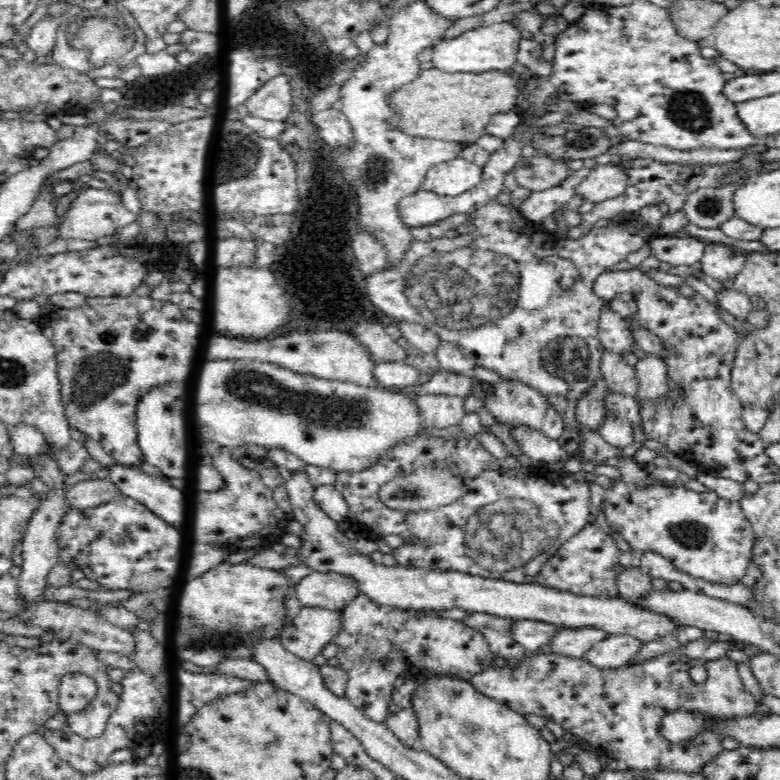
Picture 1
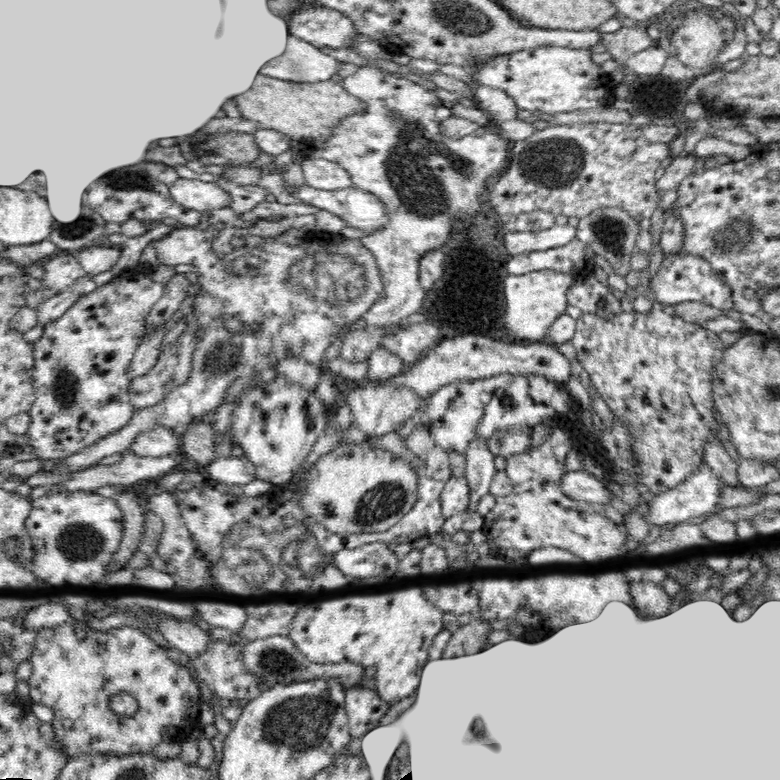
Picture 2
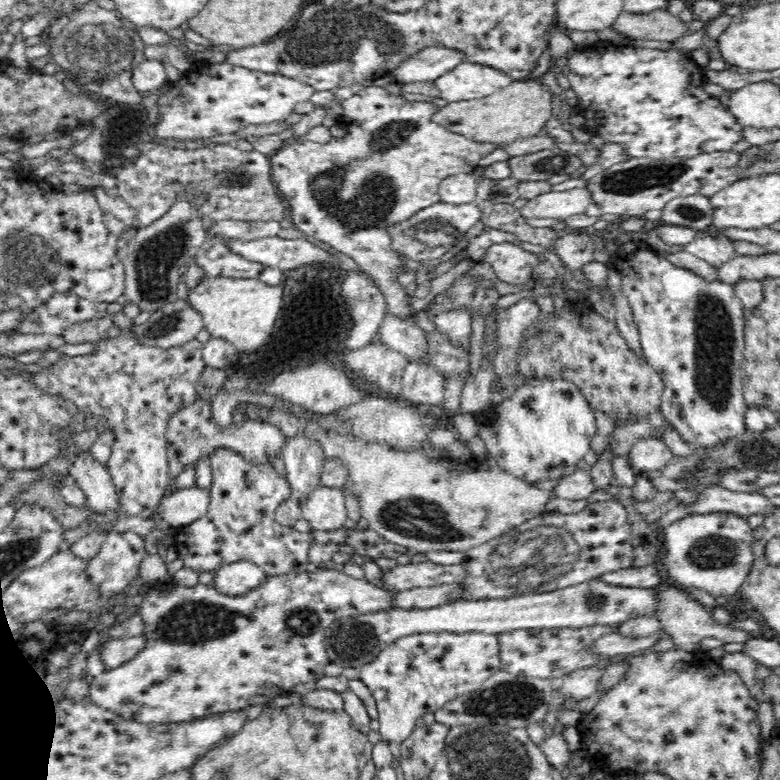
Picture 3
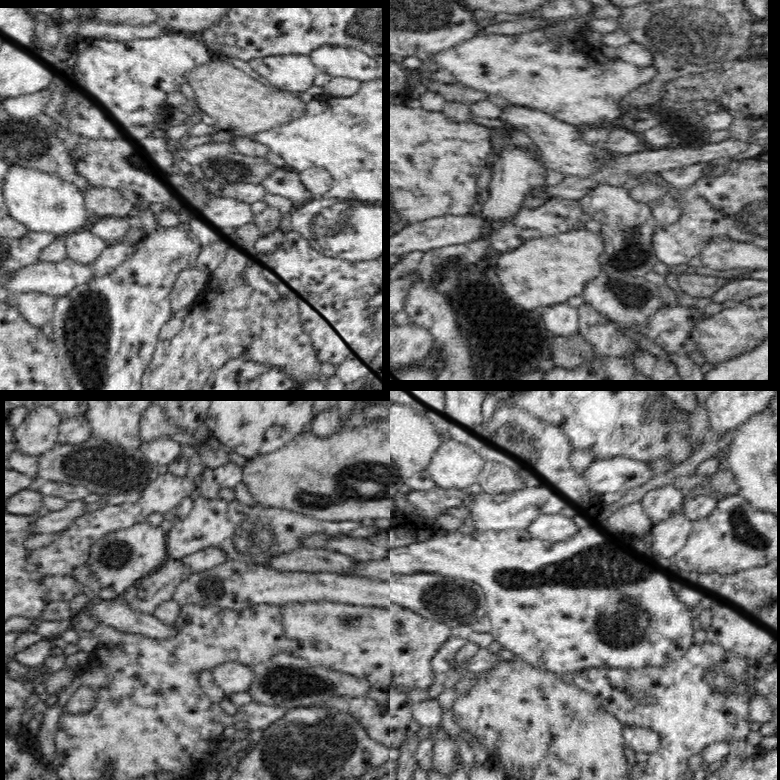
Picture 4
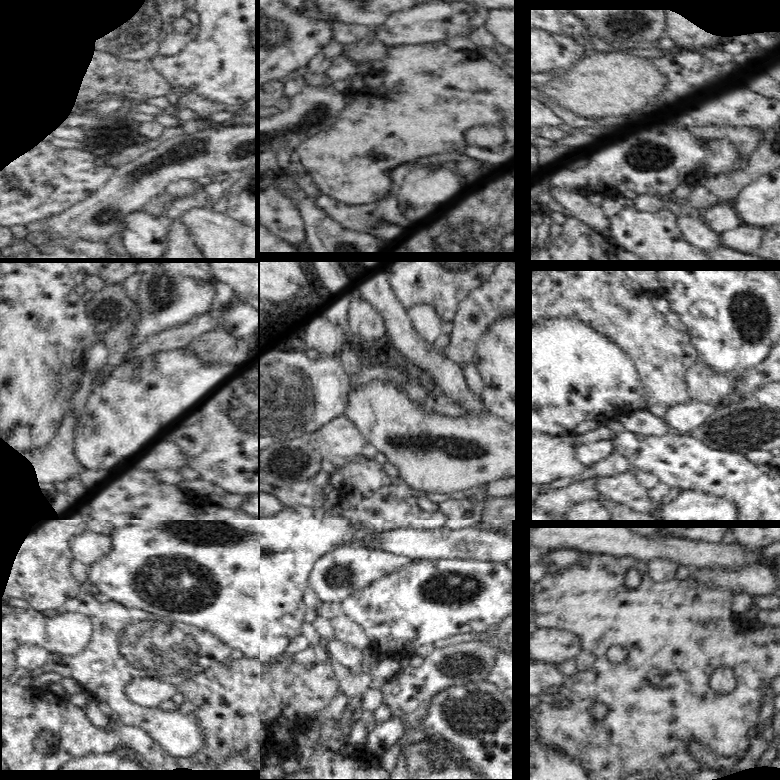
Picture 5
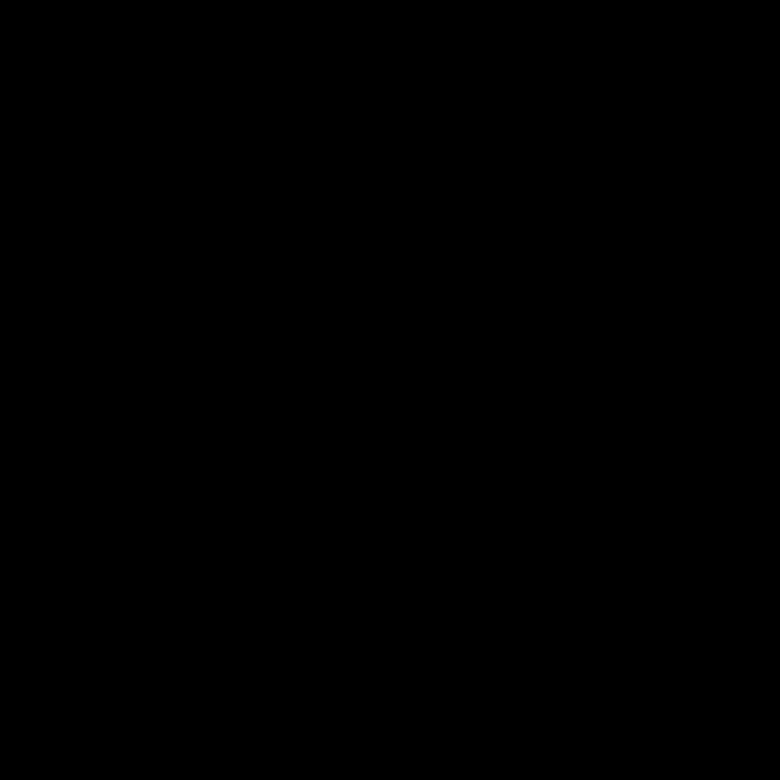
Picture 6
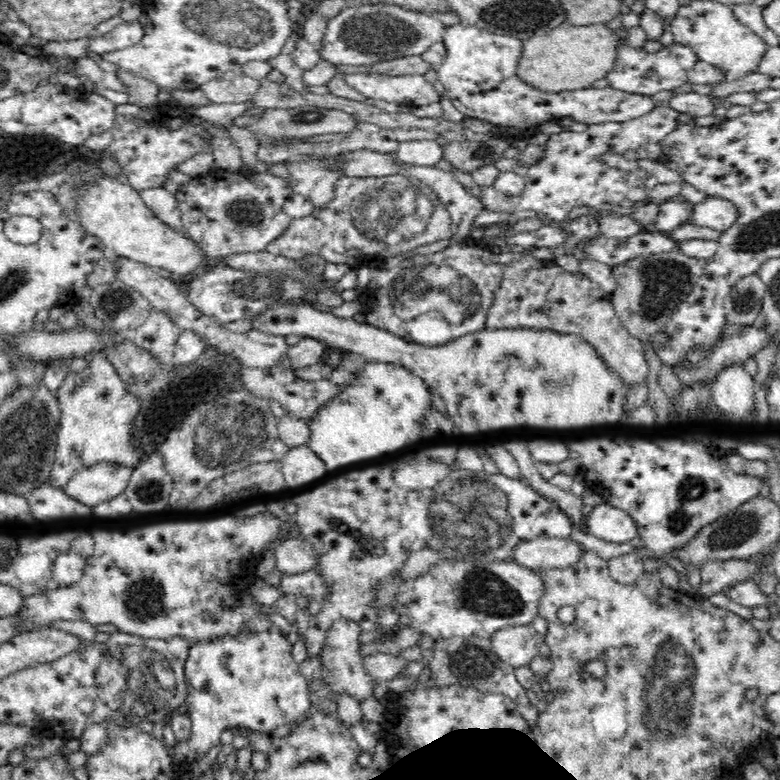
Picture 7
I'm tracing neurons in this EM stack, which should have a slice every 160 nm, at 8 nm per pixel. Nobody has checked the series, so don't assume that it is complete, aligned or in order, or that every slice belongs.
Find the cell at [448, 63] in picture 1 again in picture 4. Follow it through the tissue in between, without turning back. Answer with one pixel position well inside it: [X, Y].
[294, 73]

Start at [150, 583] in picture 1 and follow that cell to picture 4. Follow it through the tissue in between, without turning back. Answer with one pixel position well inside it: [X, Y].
[661, 502]

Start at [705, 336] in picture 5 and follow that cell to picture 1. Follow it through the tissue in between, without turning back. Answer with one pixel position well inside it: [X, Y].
[701, 419]

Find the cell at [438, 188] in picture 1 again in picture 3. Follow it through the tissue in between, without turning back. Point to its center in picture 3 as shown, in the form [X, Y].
[459, 188]

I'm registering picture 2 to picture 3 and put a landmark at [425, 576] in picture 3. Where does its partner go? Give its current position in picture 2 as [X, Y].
[375, 561]

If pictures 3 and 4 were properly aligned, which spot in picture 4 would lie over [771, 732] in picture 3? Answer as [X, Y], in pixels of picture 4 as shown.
[34, 730]

